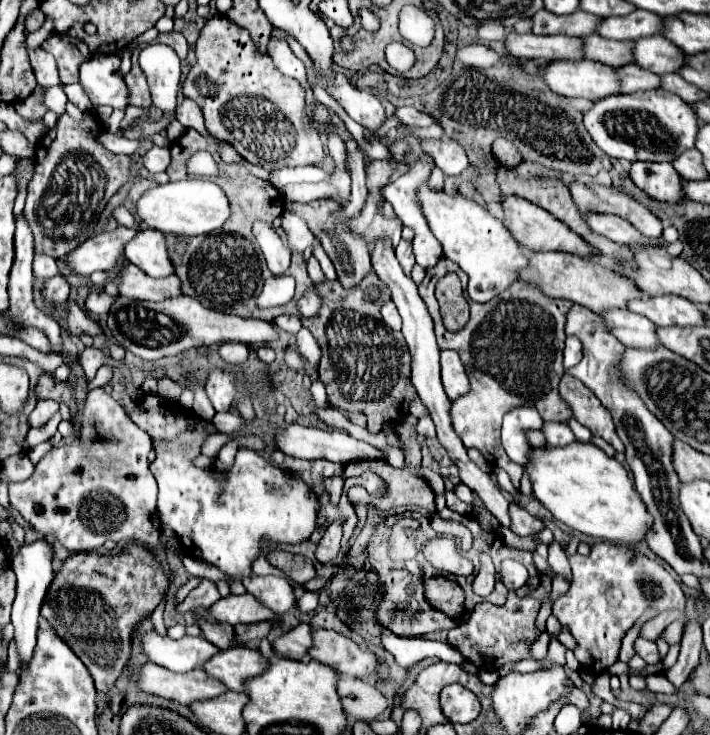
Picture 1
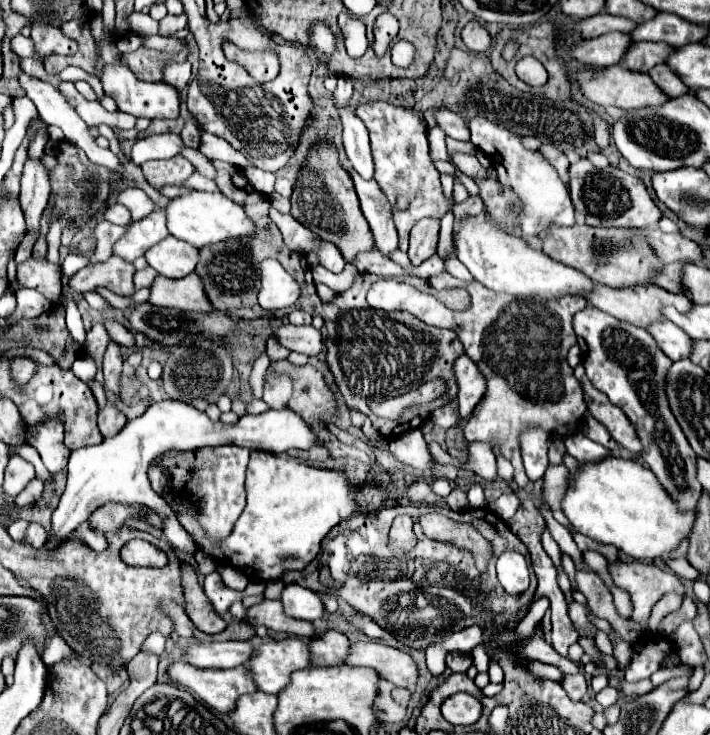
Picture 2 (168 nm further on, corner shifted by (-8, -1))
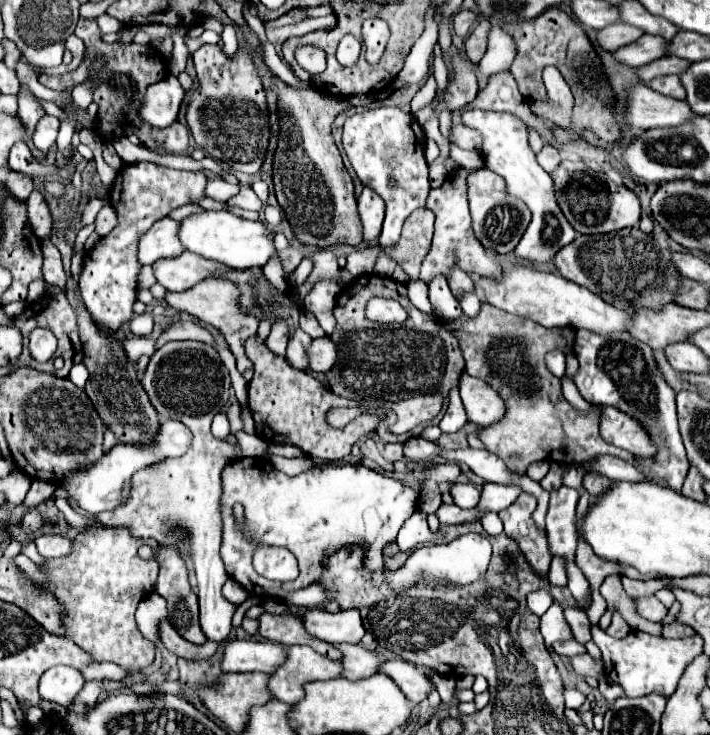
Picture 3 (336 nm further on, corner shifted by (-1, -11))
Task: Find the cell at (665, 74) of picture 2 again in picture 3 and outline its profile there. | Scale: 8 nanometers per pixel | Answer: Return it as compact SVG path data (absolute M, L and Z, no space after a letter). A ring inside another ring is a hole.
M657 76L649 82L649 88L653 88L659 94L671 96L675 100L685 100L685 90L681 88L679 76Z

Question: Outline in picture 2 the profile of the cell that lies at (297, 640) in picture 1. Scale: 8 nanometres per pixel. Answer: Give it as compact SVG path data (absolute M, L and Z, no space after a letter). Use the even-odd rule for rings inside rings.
M326 630L318 638L310 640L312 664L314 666L338 666L344 664L350 648L350 640L346 634L338 630Z

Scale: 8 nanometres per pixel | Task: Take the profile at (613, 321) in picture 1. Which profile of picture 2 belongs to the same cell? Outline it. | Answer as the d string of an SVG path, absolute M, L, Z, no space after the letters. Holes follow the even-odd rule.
M660 320L648 326L648 332L656 338L658 346L670 360L684 360L692 354L692 338L670 320Z

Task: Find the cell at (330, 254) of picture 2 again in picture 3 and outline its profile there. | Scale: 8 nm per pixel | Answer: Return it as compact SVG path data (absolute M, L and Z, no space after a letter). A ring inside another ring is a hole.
M323 278L305 296L305 308L315 314L315 318L319 320L321 328L327 334L331 334L333 328L335 328L333 306L335 306L335 300L337 300L339 292L341 292L341 288L339 288L339 284L333 278Z

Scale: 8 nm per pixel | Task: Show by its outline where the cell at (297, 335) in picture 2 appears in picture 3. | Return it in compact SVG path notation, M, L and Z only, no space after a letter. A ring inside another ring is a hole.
M327 336L315 338L307 348L307 360L309 370L327 372L337 360L337 348L333 348L333 342Z

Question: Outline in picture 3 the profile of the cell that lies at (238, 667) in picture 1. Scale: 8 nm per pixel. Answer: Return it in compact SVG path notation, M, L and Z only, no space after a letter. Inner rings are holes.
M287 646L285 662L269 678L269 692L275 700L297 704L303 696L303 684L341 676L341 662L319 656L309 646Z

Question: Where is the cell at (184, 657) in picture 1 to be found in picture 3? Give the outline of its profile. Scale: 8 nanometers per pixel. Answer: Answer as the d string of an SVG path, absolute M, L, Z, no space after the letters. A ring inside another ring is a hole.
M231 640L221 654L223 672L275 672L283 660L285 646L257 640Z

